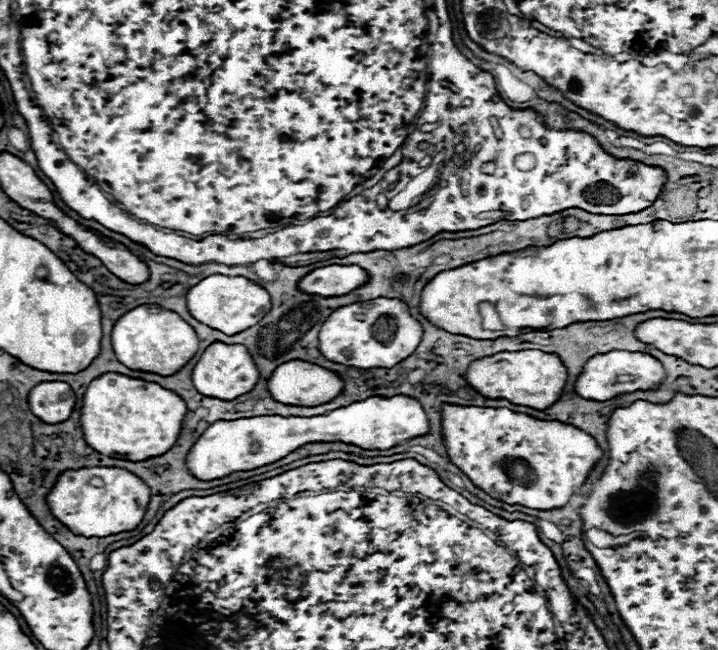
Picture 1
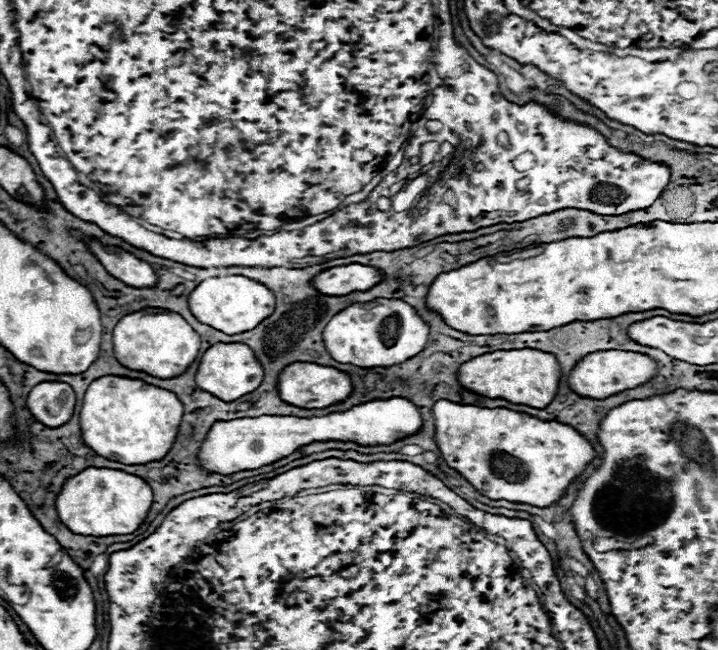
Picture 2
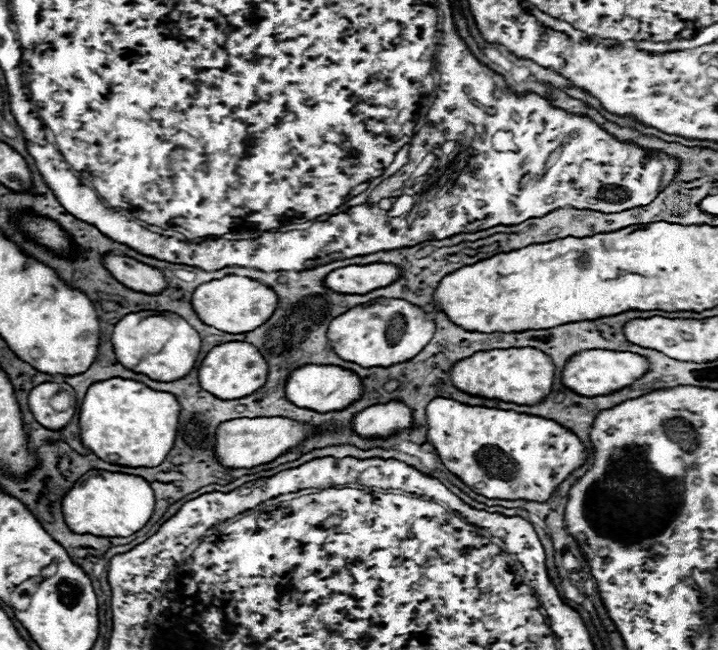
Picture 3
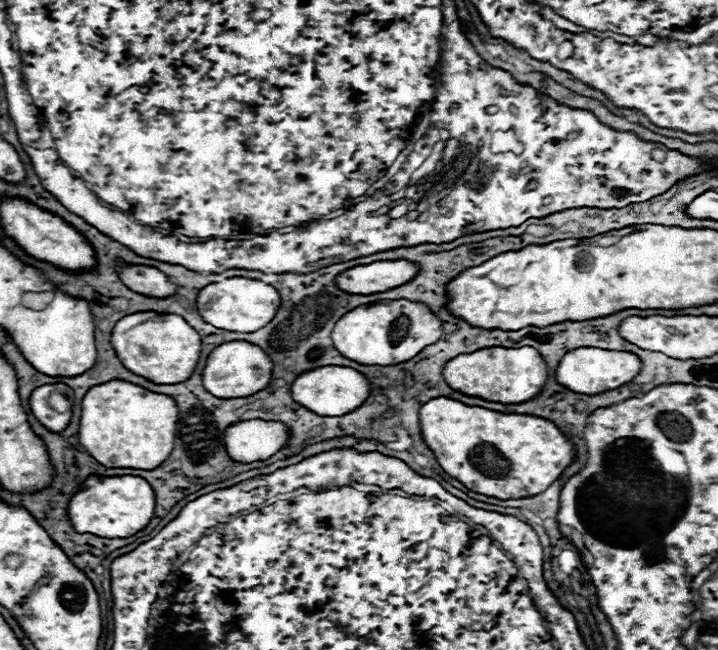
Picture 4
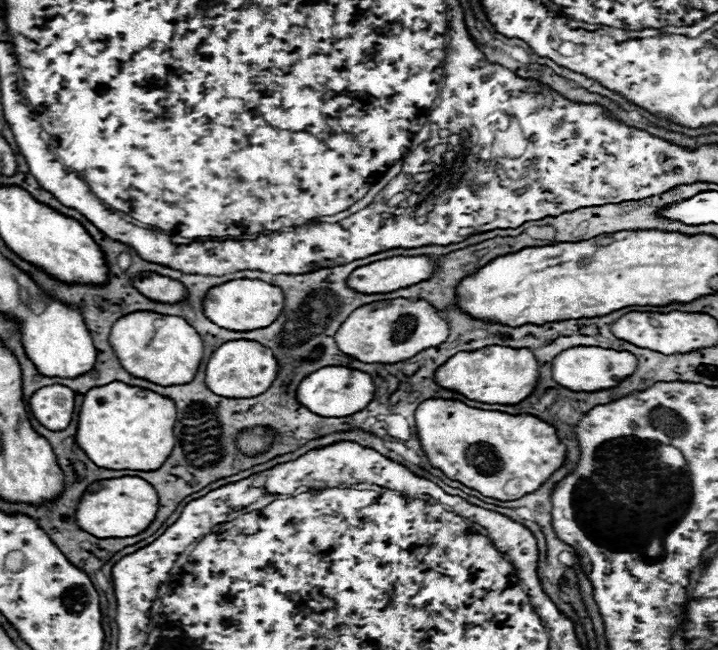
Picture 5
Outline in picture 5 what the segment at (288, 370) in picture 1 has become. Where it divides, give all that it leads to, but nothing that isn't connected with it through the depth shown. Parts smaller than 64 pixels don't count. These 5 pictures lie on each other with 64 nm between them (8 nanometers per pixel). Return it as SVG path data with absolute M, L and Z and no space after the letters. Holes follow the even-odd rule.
M326 366L320 368L318 372L312 372L310 376L306 376L300 386L298 386L298 402L306 408L310 408L310 412L324 416L324 418L342 418L342 416L350 416L354 412L364 410L370 400L374 398L374 382L366 372L354 370L354 368L344 368L344 366Z

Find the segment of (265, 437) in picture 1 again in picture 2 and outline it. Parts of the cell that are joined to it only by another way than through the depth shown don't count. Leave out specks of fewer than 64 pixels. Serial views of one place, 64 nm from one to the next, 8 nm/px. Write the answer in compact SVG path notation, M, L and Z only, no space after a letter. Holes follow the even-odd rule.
M372 400L370 404L360 404L350 408L350 412L334 412L322 418L296 418L296 416L258 416L258 418L236 418L228 422L218 422L210 430L208 438L200 450L200 464L206 472L232 474L238 470L254 470L272 464L300 446L316 440L352 440L362 446L392 444L402 436L412 436L422 428L422 418L418 408L410 400Z

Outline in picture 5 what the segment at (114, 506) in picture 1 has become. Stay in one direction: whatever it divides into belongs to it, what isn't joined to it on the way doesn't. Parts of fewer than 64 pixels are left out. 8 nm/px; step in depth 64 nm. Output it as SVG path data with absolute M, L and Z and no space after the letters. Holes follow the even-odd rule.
M136 476L110 478L90 484L78 506L78 526L96 538L128 538L144 532L156 518L158 492L154 486Z

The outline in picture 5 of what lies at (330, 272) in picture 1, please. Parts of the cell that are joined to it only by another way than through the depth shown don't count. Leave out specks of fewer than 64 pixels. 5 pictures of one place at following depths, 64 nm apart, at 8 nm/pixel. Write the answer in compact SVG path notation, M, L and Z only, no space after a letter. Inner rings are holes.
M394 256L362 268L356 268L348 284L358 292L386 294L398 288L414 286L428 280L436 270L436 260L428 256Z

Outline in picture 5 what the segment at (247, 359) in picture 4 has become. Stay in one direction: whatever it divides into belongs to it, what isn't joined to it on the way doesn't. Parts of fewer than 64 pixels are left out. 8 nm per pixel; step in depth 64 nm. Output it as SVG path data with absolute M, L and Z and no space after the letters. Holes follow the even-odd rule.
M230 340L214 350L206 366L206 386L224 398L252 398L266 392L278 376L278 360L270 348L254 340Z

